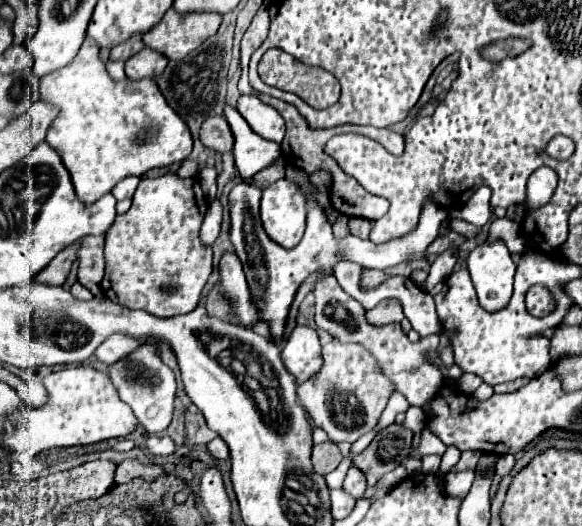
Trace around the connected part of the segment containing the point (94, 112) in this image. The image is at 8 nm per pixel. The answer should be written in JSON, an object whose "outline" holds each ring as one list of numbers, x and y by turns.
{"outline":[[89,39,83,41,71,65,65,65,63,69,57,69,55,73,49,73,47,77,41,79,39,93,41,101,57,107,57,117,53,119,45,141,59,149,61,159,71,173,75,193,83,205,93,205,105,193,109,193,115,183,129,175,141,177,153,167,165,167,175,161,183,161,191,153,193,139,187,129,187,123,167,105,155,81,153,79,113,81,105,71,105,63,99,59,97,45]]}

